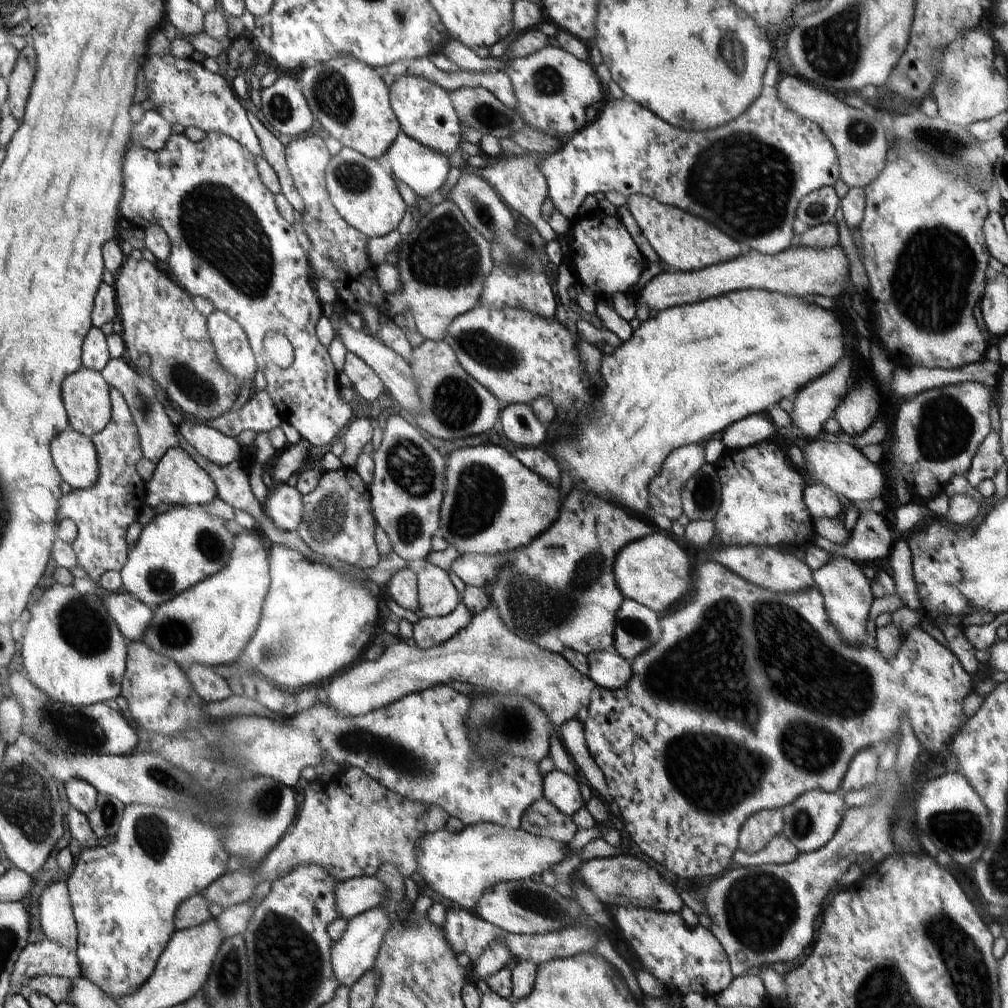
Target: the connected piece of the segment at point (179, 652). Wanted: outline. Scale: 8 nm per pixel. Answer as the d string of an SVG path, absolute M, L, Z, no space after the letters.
M257 529L250 535L236 535L233 540L231 559L215 575L200 581L188 590L177 594L172 600L153 609L153 619L145 630L141 641L150 646L154 652L175 662L184 672L193 664L212 668L230 662L242 661L241 653L246 643L256 632L261 608L269 593L269 544L259 538Z

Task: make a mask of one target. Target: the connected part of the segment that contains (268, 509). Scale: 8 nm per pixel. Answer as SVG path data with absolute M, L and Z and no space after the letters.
M275 484L263 505L263 511L272 522L285 531L296 531L302 522L303 500L295 487Z

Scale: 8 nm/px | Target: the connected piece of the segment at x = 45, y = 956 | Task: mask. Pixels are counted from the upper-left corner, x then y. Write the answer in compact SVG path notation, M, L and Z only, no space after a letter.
M52 941L31 945L19 954L9 978L12 995L22 994L27 982L40 975L58 975L74 980L82 976L77 950L68 950Z

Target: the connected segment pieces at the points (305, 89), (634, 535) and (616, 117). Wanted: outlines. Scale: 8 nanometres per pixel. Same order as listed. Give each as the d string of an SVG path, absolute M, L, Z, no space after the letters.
M352 55L306 67L298 86L326 134L368 158L380 160L401 130L389 101L389 87L371 66Z
M582 485L572 487L562 502L556 523L528 546L505 553L509 563L499 570L498 578L489 587L489 596L508 630L536 646L553 653L570 649L586 656L613 650L616 612L625 599L615 581L614 561L626 545L652 533L651 524L632 512L587 493Z
M761 94L744 114L731 120L728 124L716 128L716 130L706 130L706 132L684 132L684 130L678 130L678 128L670 126L668 122L660 120L658 116L654 116L646 107L642 108L640 104L636 104L634 100L614 99L605 102L602 110L599 112L598 119L587 123L586 126L566 138L564 146L558 152L539 160L537 165L541 179L547 181L548 195L553 202L553 206L573 223L578 220L577 210L582 206L582 201L588 194L590 196L598 194L598 192L606 194L607 192L612 192L612 190L616 190L616 192L620 192L620 194L624 194L627 197L643 194L650 198L655 198L661 203L685 210L694 216L699 216L715 224L724 234L727 234L736 242L746 244L751 249L765 255L777 255L779 252L792 246L792 239L794 238L792 223L797 218L796 211L802 198L823 186L833 186L836 180L841 178L836 151L829 138L826 138L826 135L822 132L821 127L810 119L803 119L801 116L798 116L784 103L781 103L777 96L763 96Z

